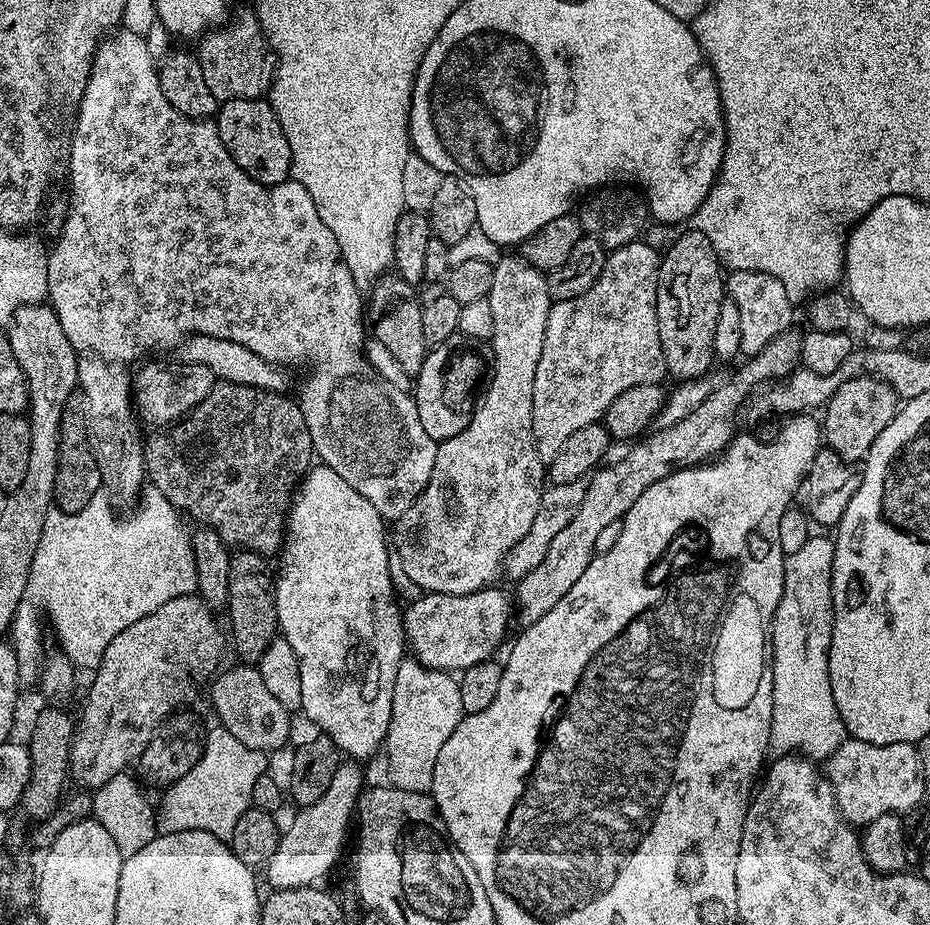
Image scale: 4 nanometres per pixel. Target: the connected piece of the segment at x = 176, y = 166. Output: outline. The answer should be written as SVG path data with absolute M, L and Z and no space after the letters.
M127 30L113 31L101 40L92 60L84 96L78 105L80 118L76 122L76 141L72 144L72 184L76 187L72 192L72 210L56 240L56 249L51 249L48 258L50 307L56 311L58 322L62 322L66 338L70 338L70 342L85 353L102 356L125 366L131 365L131 360L139 361L144 358L139 356L154 351L156 344L172 344L175 340L176 344L195 334L212 335L214 338L241 343L274 364L309 364L312 369L300 388L298 403L312 435L315 455L319 459L321 456L324 459L321 461L327 467L346 478L346 482L350 482L350 486L354 486L358 494L362 494L376 507L385 521L399 520L402 514L406 514L406 510L410 510L422 490L426 490L426 482L430 482L430 474L434 470L438 444L422 427L415 399L407 391L380 376L365 356L366 300L340 253L338 238L334 238L334 234L330 234L330 226L326 226L326 222L318 218L318 206L314 206L314 198L310 198L310 190L306 190L306 186L291 178L281 184L269 185L250 178L250 174L246 174L246 170L242 170L242 166L238 166L238 162L230 158L230 150L226 150L211 119L187 116L174 110L174 106L166 102L166 94L162 94L160 85L158 64L157 61L152 61L148 42L145 37Z

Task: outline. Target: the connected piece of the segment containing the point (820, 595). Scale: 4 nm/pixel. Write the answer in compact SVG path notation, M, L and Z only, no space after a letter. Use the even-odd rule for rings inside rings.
M809 521L810 536L806 546L792 556L784 558L784 585L782 598L770 621L770 655L772 657L772 681L774 682L774 710L770 722L769 749L777 757L807 753L813 761L824 762L846 739L844 723L838 714L834 694L830 690L830 666L826 653L830 650L832 637L832 567L835 543L821 536L825 525Z

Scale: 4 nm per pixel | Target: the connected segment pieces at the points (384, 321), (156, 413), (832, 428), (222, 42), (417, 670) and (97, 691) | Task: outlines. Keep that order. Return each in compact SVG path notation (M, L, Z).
M385 274L373 284L368 296L368 316L374 324L373 337L397 358L406 372L415 376L420 372L422 362L428 355L428 345L422 327L421 310L423 305L418 302L415 285L408 283L398 274Z
M174 362L174 364L139 365L140 373L134 376L134 411L145 425L153 424L160 430L184 419L210 394L218 382L206 366Z
M856 376L853 380L843 380L822 412L822 436L827 447L833 448L849 462L863 461L874 438L878 438L878 434L882 434L882 430L886 430L886 426L890 426L896 417L901 403L895 390L875 376Z
M251 7L242 9L236 21L228 28L224 27L205 33L199 41L199 50L196 50L210 92L218 102L238 97L261 99L271 89L275 61L270 57L268 42L255 11Z
M415 658L404 659L398 666L398 678L394 678L390 726L383 743L386 752L388 748L391 787L431 793L434 762L438 762L438 754L442 746L446 746L446 738L454 734L458 722L465 715L460 681L453 673L428 668Z
M199 595L179 596L158 606L158 610L146 614L146 618L138 618L134 626L126 626L126 630L122 630L122 634L118 634L118 638L114 638L114 642L106 646L106 654L95 669L96 677L88 688L84 717L78 720L78 727L72 738L70 772L75 779L77 776L84 783L81 785L85 789L100 788L110 782L110 778L125 771L131 760L132 763L139 761L140 755L144 753L161 724L172 713L188 706L195 698L200 684L207 685L213 673L221 667L226 632L225 629L224 632L220 629L212 612L215 611Z

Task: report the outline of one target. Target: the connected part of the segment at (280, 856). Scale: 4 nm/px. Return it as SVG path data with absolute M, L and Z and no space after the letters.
M341 762L326 794L322 794L318 802L300 808L292 825L283 829L278 850L266 865L273 889L315 885L335 866L348 836L348 823L351 820L353 823L360 793L365 787L364 772L360 768L363 767L356 762Z

